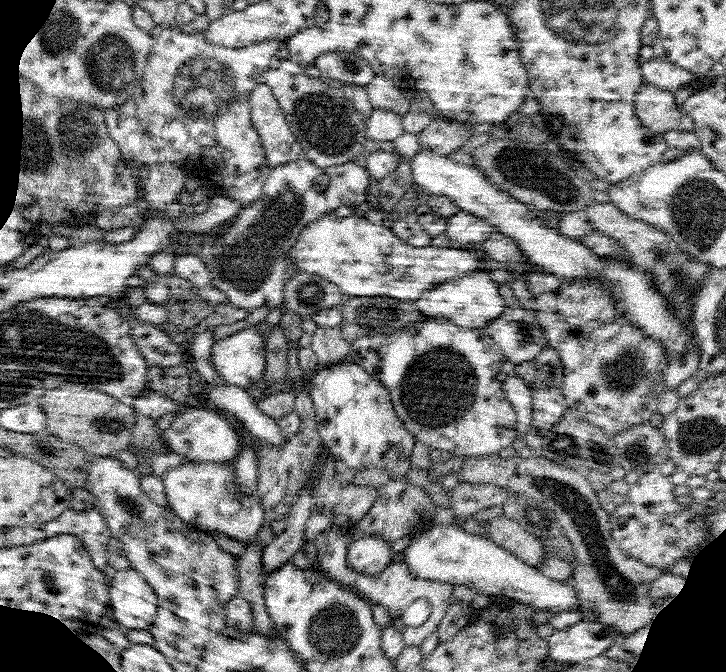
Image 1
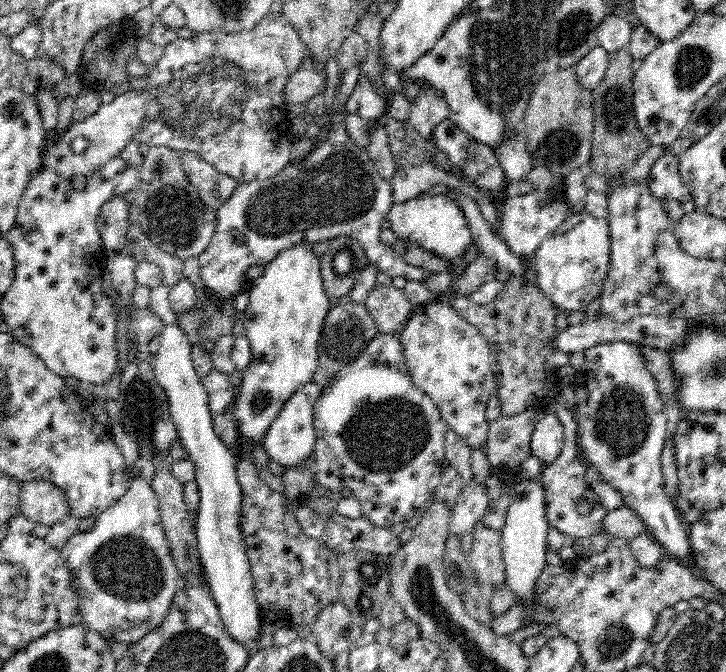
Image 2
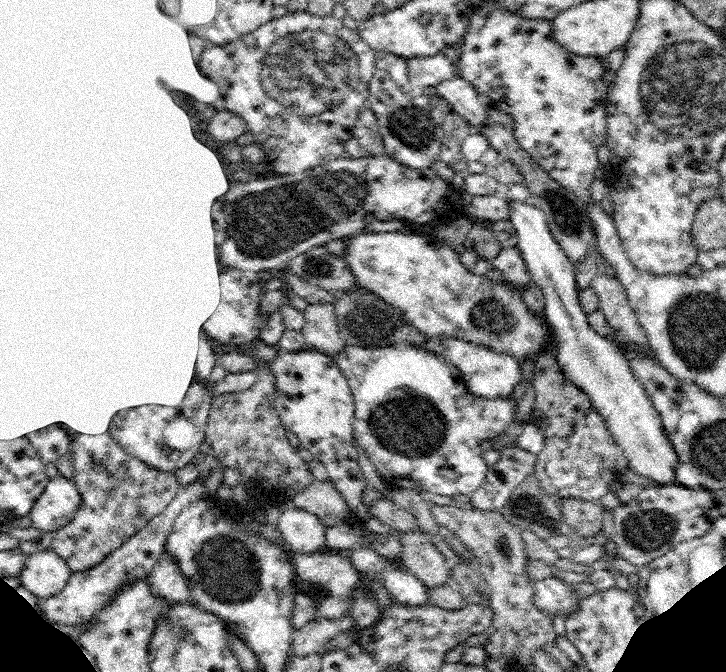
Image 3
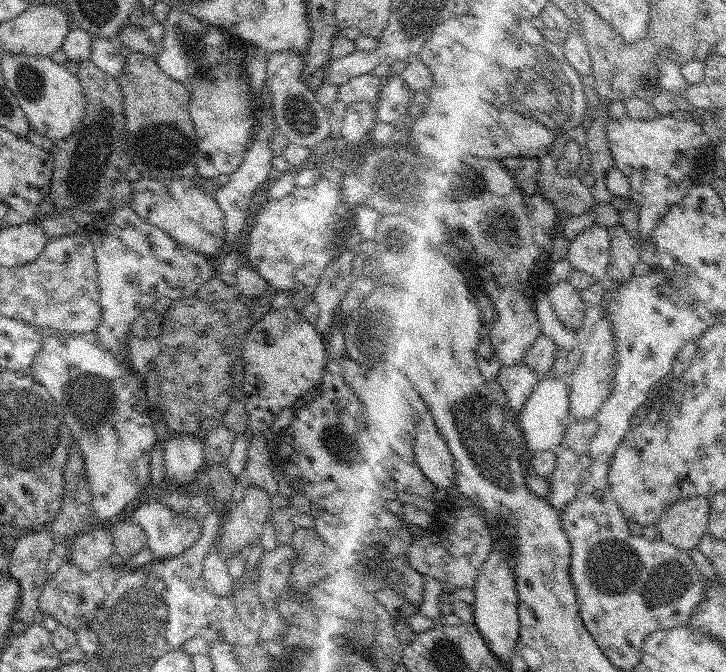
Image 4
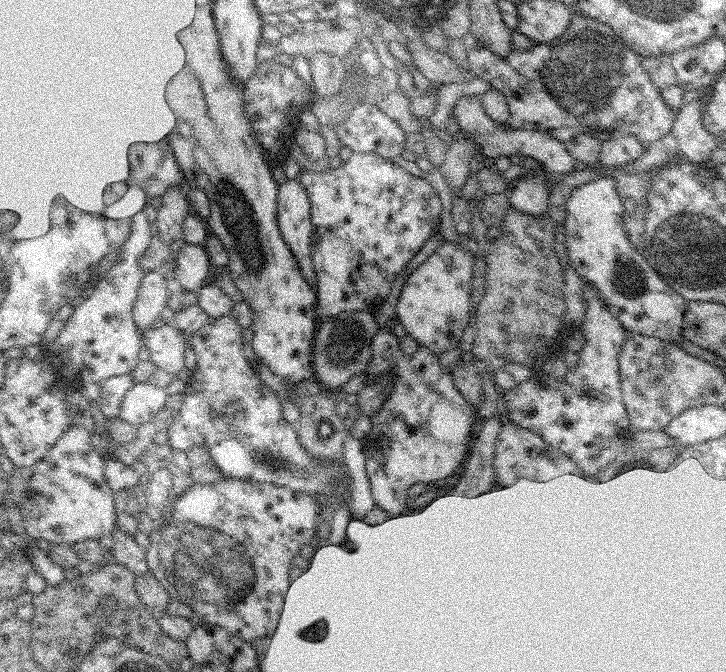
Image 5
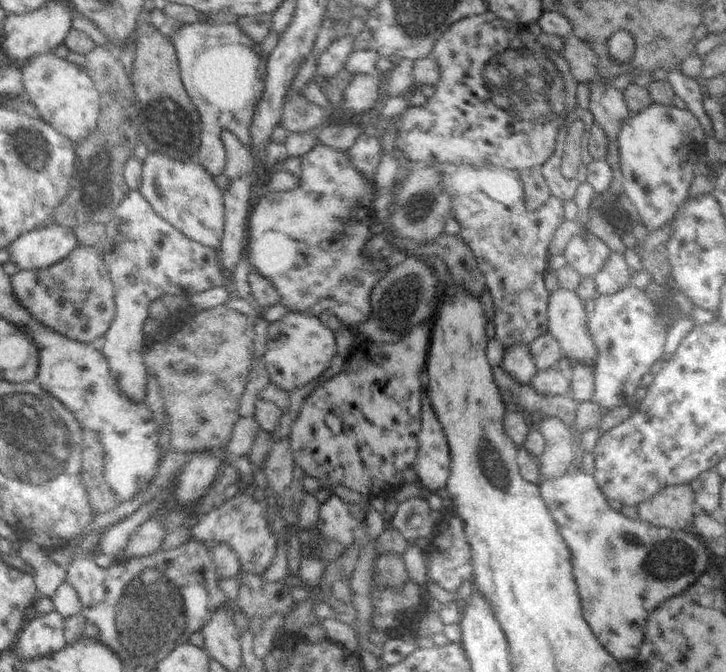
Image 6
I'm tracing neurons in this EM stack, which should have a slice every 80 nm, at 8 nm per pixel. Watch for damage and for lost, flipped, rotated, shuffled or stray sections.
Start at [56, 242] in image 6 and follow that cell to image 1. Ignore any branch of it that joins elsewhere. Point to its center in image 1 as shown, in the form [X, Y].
[134, 597]

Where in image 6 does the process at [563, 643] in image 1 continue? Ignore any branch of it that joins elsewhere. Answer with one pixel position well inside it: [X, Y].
[187, 669]

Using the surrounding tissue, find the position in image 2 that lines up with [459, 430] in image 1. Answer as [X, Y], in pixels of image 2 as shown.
[418, 472]

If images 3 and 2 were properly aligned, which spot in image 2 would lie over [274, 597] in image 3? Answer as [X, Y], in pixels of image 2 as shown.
[606, 470]

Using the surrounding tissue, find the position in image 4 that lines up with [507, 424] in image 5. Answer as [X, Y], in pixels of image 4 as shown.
[214, 250]

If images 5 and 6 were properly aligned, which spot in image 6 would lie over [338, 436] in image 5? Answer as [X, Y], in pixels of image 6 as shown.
[396, 215]

